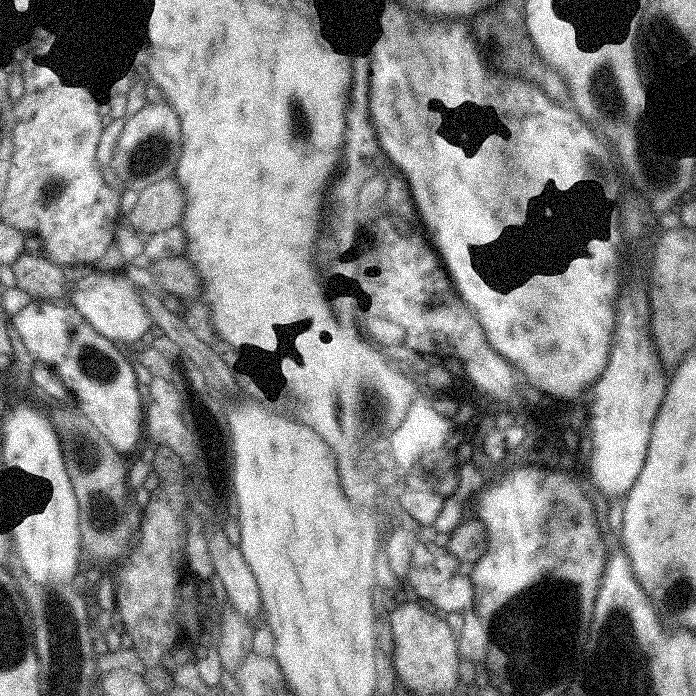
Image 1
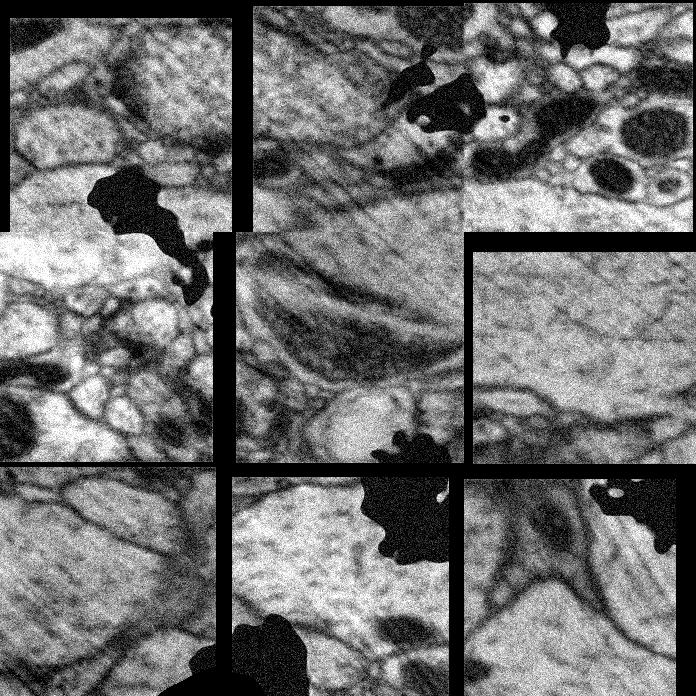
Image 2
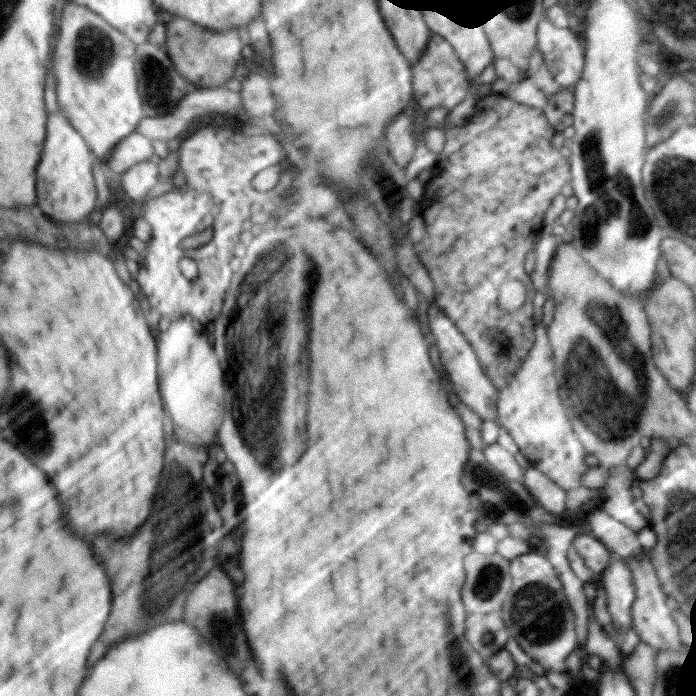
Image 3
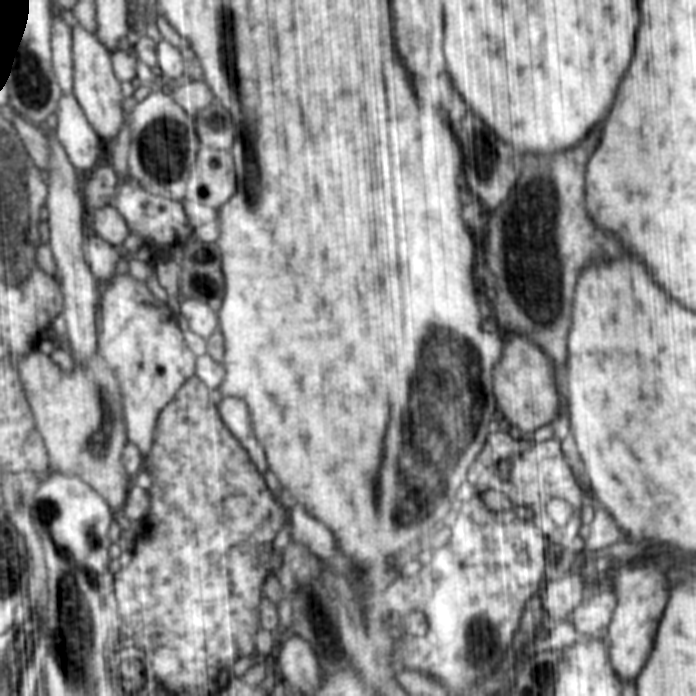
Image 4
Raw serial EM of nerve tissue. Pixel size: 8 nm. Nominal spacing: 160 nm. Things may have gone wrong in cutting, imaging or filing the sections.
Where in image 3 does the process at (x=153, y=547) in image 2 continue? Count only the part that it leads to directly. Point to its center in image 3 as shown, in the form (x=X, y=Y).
(x=65, y=186)

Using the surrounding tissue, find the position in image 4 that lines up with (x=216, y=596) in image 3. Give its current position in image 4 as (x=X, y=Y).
(x=484, y=168)

